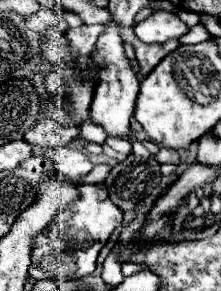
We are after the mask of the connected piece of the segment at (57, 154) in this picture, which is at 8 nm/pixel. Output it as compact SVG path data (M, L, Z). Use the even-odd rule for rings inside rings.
M64 146L64 148L54 148L54 150L48 150L46 152L46 158L50 158L56 166L56 170L72 180L80 180L84 178L92 168L92 160L78 148L70 148L70 146Z

